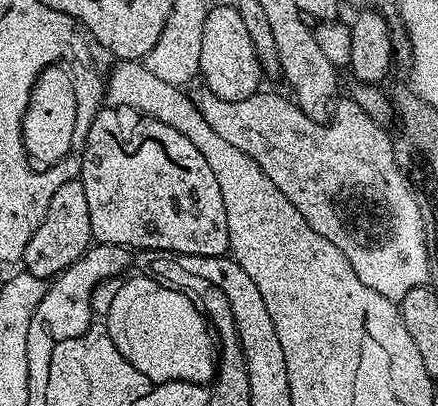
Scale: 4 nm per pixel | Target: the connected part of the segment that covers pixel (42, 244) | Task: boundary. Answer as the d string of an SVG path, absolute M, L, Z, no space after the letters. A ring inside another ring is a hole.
M81 178L64 181L64 185L52 193L48 213L44 213L44 221L40 221L36 233L32 233L32 241L28 241L28 249L24 249L22 254L21 266L25 274L53 280L90 250L93 239L92 217L88 217L88 196L84 193Z

